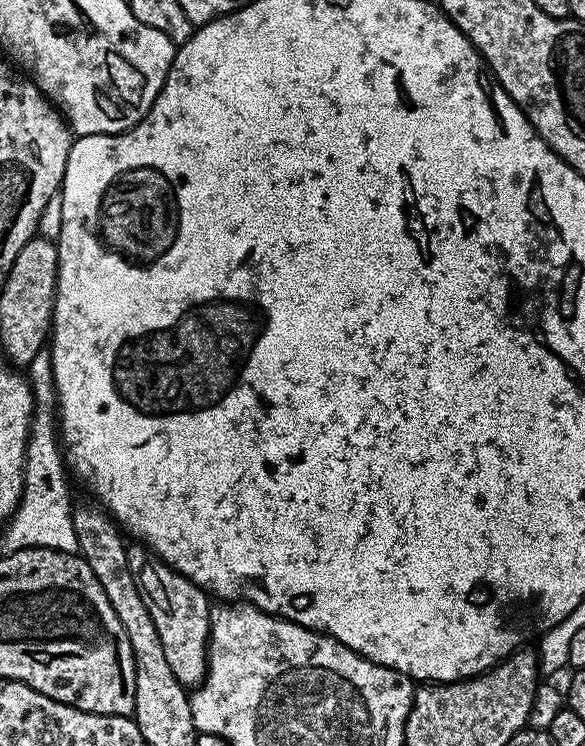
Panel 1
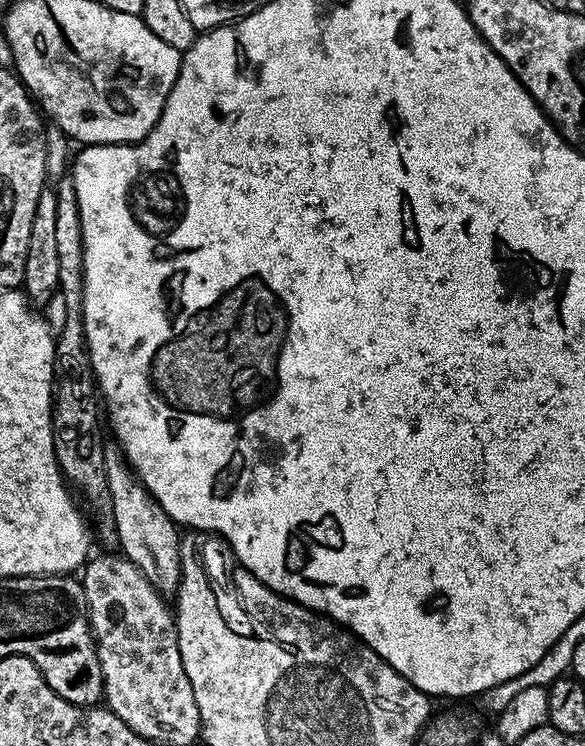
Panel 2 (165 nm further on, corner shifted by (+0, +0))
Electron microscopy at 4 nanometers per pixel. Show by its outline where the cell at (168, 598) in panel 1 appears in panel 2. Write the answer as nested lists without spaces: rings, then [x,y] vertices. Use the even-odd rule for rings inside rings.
[[[105,447],[104,457],[112,499],[110,520],[116,526],[116,544],[119,551],[127,556],[130,562],[134,562],[138,570],[142,570],[142,574],[146,574],[146,578],[161,594],[175,593],[180,586],[181,529],[172,521],[170,514],[166,514],[162,506],[158,506],[156,499],[128,467],[119,447]]]

